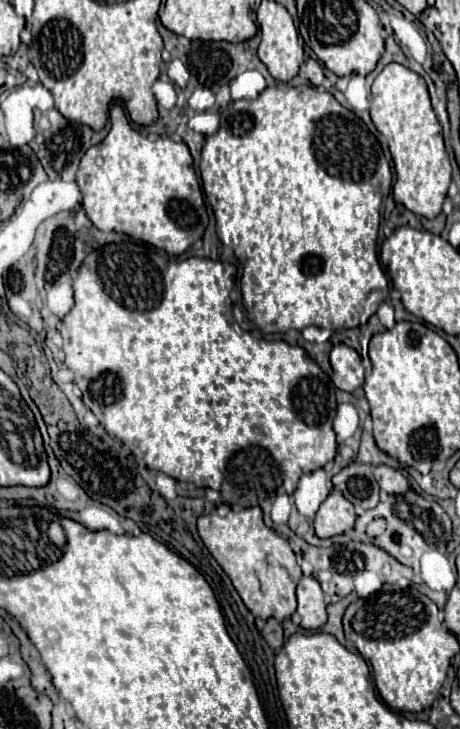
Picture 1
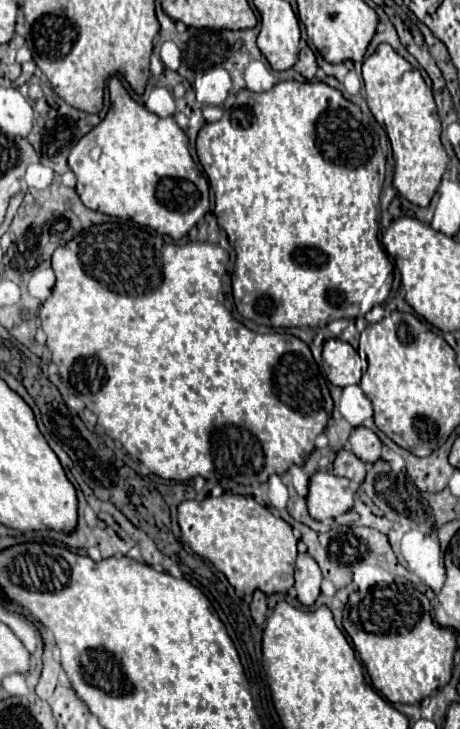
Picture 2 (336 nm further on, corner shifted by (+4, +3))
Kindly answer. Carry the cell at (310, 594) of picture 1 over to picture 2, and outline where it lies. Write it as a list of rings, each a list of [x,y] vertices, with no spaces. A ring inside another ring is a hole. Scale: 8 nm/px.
[[[310,554],[298,556],[296,560],[296,592],[298,592],[298,600],[304,606],[312,606],[314,600],[320,594],[320,582],[322,582],[322,572],[316,564],[316,560]]]

